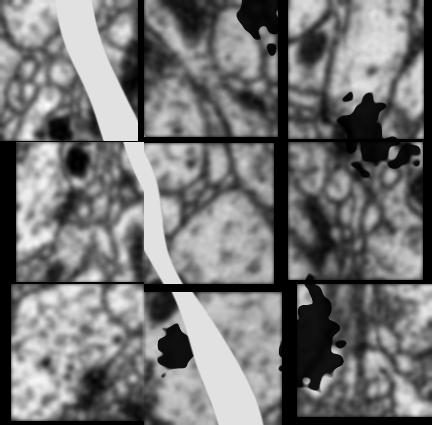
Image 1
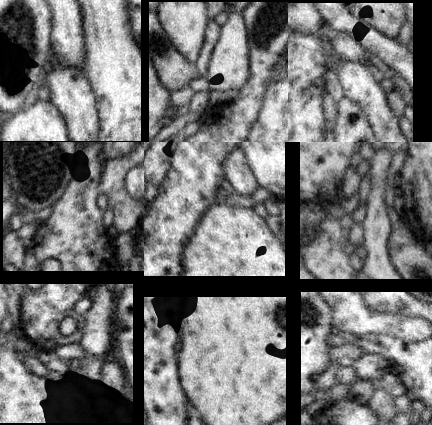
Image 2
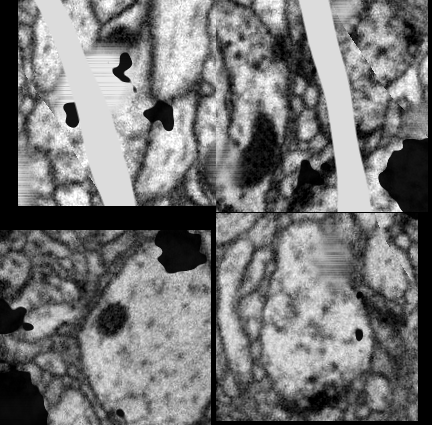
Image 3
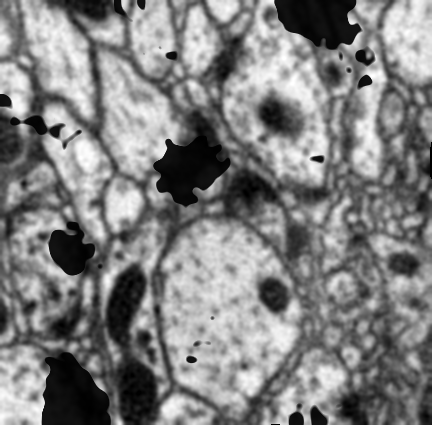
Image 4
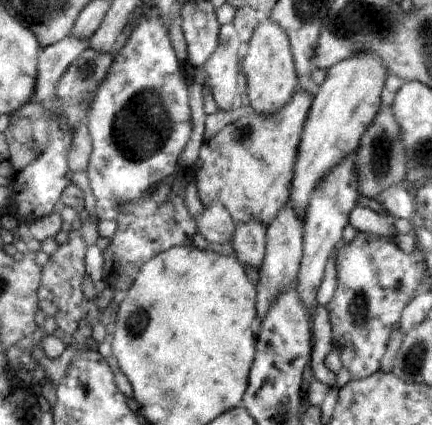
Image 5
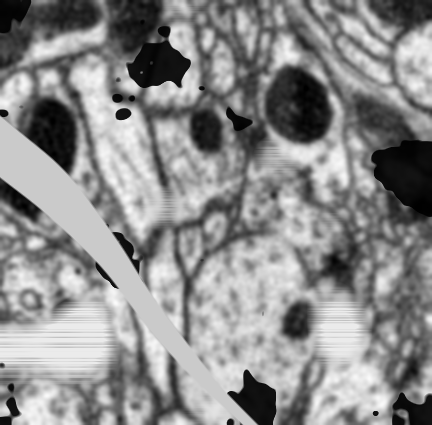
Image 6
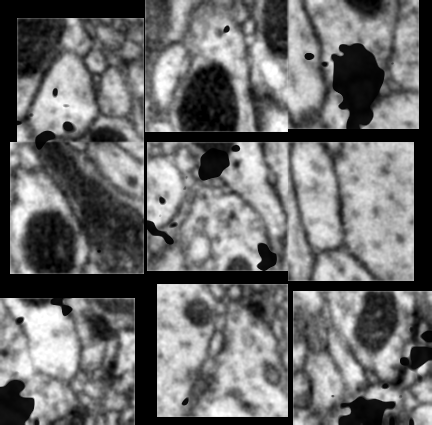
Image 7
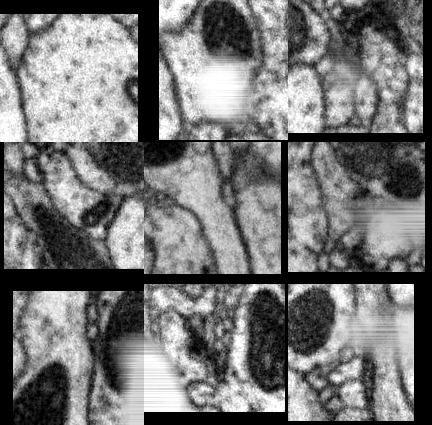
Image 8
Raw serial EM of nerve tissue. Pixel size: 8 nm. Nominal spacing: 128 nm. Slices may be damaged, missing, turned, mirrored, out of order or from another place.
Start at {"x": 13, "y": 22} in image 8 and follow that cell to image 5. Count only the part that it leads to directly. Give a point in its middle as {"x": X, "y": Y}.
{"x": 248, "y": 238}

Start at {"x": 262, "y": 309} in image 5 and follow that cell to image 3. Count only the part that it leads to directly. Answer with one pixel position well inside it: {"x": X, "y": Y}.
{"x": 72, "y": 200}

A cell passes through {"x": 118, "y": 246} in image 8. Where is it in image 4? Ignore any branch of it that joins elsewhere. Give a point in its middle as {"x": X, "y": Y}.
{"x": 412, "y": 38}

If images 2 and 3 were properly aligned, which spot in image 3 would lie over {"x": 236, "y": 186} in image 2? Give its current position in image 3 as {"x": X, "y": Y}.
{"x": 373, "y": 394}

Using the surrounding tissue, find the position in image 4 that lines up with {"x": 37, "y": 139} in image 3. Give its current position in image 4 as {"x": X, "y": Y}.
{"x": 156, "y": 128}

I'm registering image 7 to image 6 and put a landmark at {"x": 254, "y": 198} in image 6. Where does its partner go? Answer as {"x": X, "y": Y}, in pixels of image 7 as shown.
{"x": 406, "y": 51}

